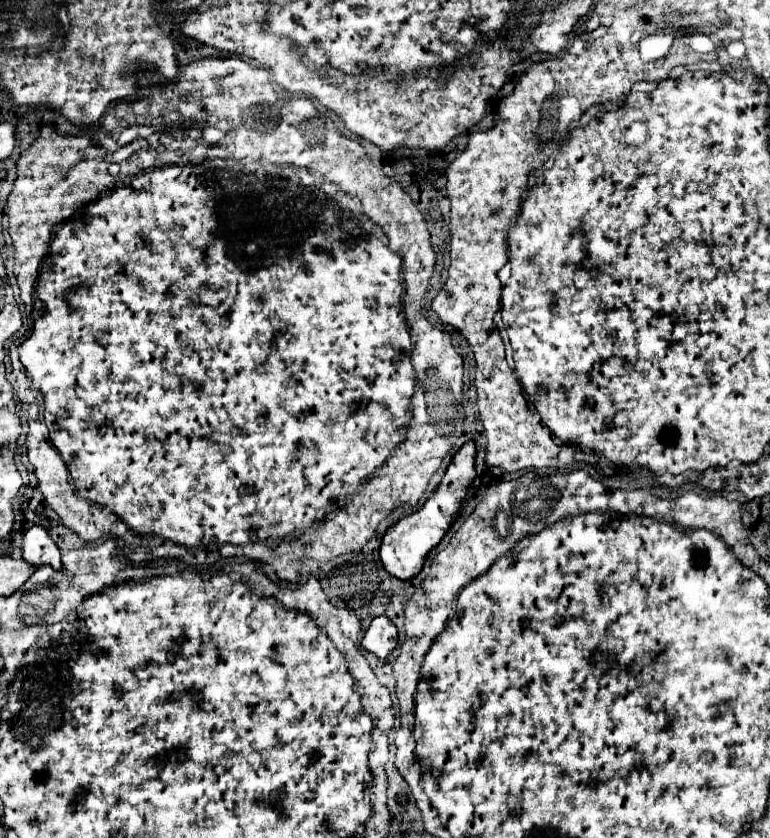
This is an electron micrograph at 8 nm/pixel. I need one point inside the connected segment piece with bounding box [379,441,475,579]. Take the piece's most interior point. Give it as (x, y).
(406, 543)

